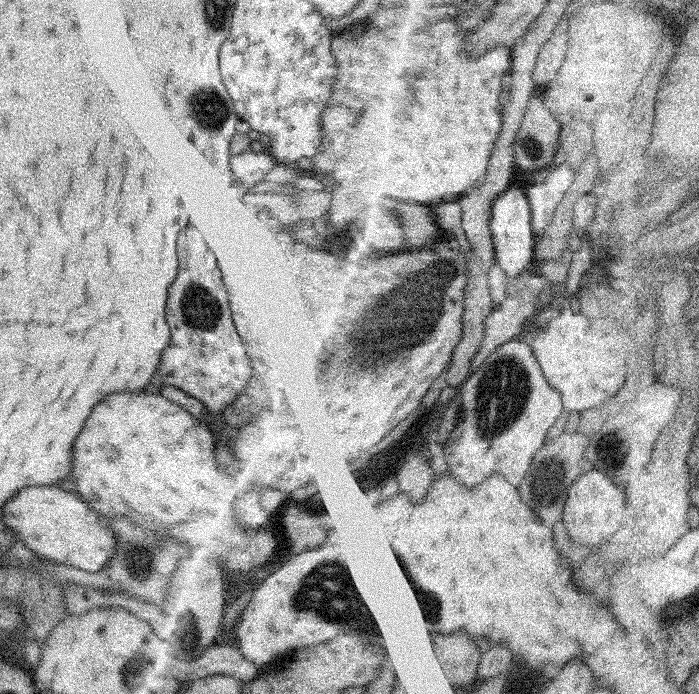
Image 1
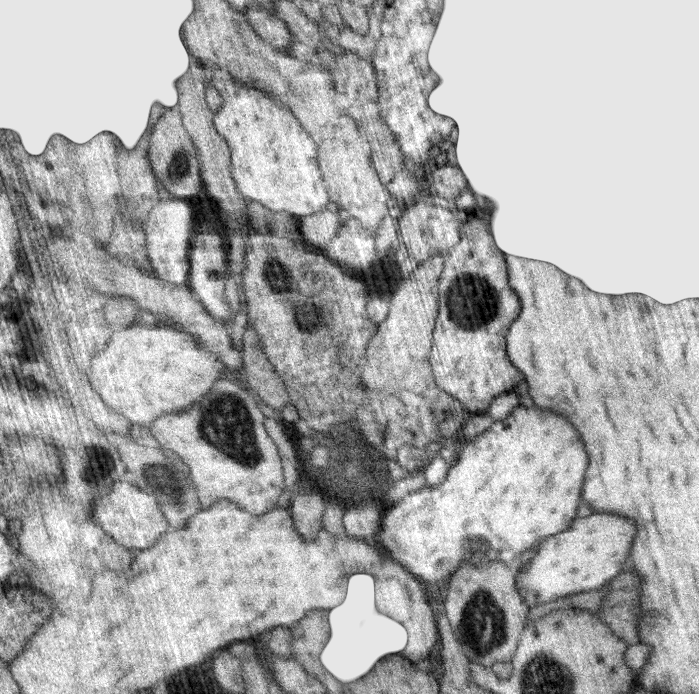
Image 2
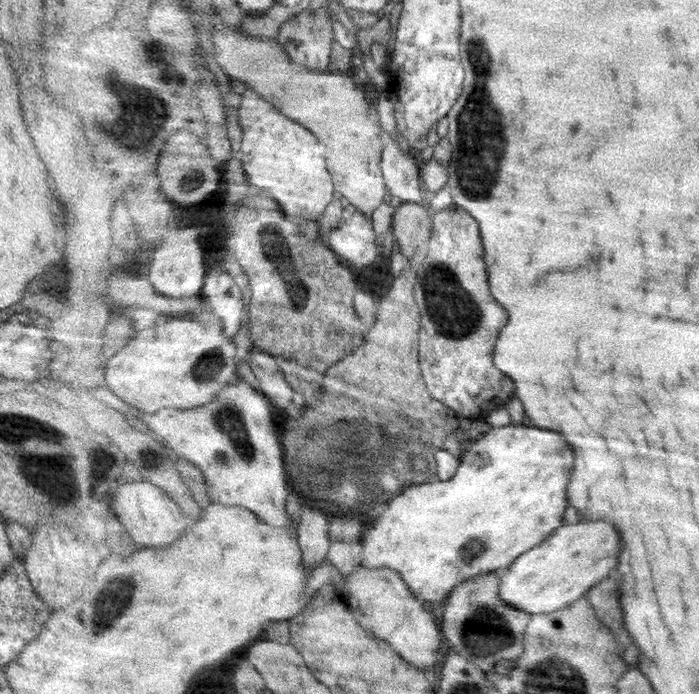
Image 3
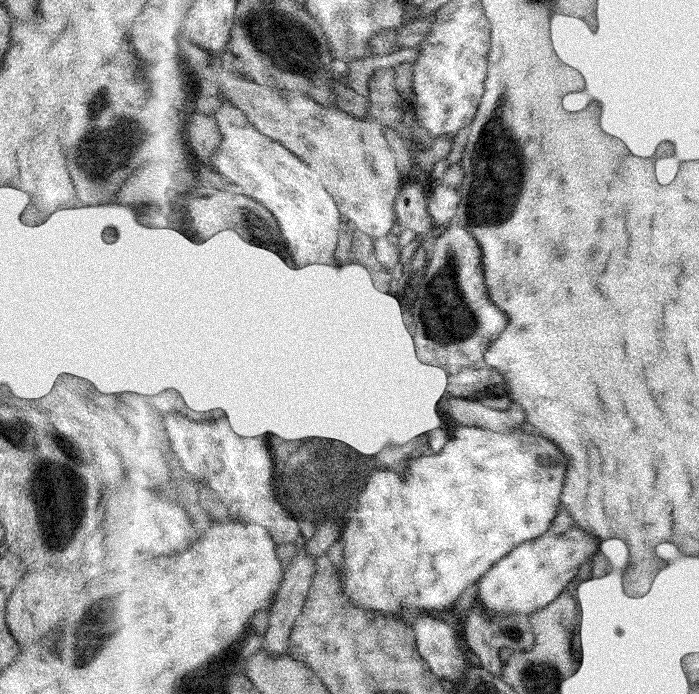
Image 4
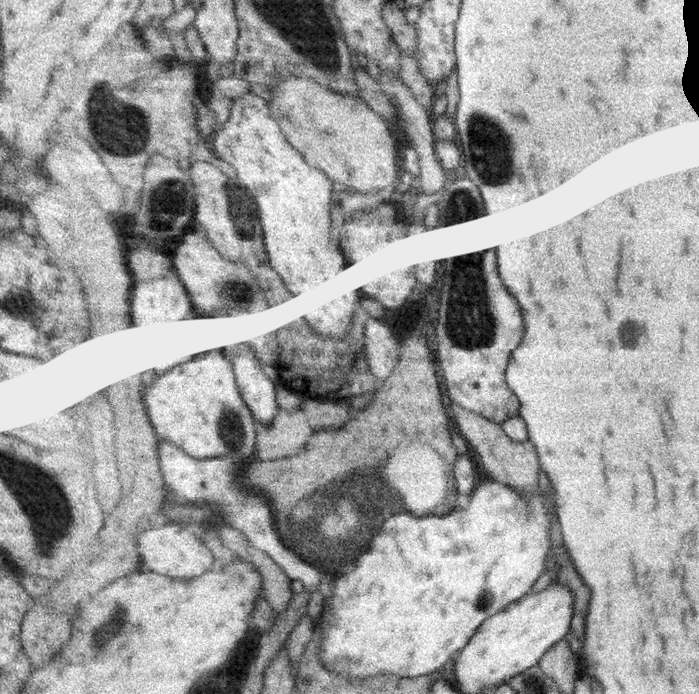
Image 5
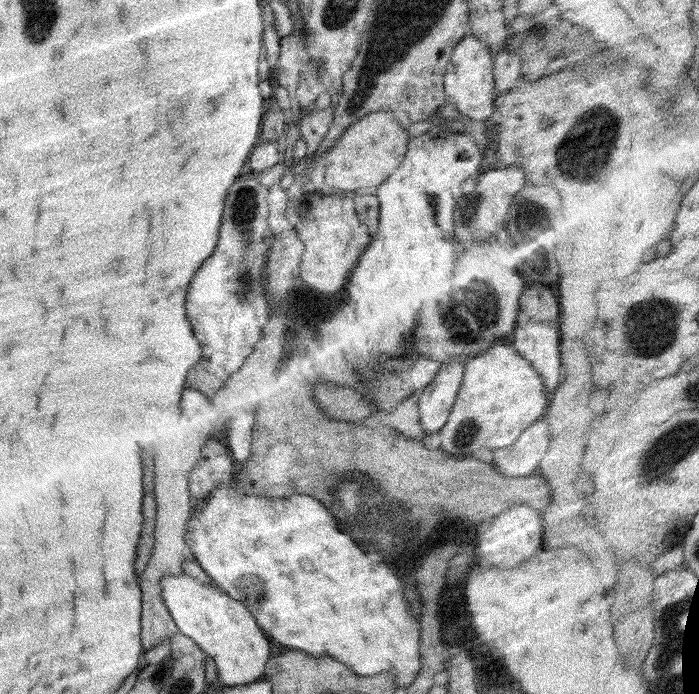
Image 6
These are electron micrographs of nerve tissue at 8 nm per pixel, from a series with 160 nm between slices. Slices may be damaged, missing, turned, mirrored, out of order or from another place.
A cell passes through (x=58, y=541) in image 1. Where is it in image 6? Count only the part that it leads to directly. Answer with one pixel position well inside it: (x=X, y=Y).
(x=225, y=631)

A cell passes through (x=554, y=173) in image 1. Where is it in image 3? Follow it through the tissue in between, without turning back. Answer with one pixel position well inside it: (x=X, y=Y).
(x=177, y=264)

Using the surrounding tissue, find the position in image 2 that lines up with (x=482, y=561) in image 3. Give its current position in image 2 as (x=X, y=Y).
(x=483, y=565)

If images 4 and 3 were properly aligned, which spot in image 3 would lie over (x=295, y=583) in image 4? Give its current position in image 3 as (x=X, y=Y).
(x=299, y=584)

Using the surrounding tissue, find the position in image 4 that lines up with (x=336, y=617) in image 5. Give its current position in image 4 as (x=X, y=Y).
(x=328, y=584)

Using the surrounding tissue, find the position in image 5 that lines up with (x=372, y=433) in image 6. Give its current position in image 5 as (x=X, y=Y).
(x=332, y=444)

